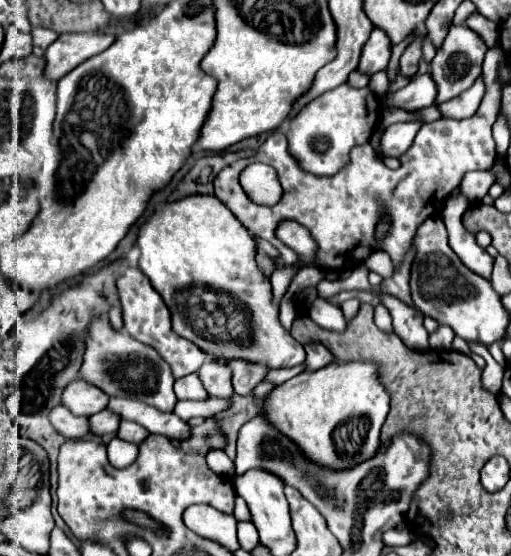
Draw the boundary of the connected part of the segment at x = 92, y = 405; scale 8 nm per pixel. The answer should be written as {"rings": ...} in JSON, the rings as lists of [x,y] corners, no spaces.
{"rings":[[[73,380],[65,392],[63,392],[63,404],[75,414],[75,416],[93,416],[101,412],[109,402],[109,396],[101,392],[101,388],[85,382],[85,380]]]}

